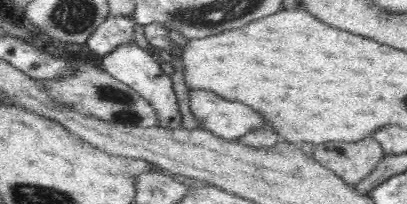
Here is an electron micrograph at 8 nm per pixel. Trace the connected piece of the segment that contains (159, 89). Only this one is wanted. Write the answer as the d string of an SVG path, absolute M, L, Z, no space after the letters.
M137 44L122 45L116 52L103 58L103 68L114 78L129 85L137 91L147 102L154 114L156 114L155 126L160 129L178 129L182 127L182 113L178 105L178 97L172 86L172 79L161 68L160 64L153 60L152 53L148 49L140 48Z

